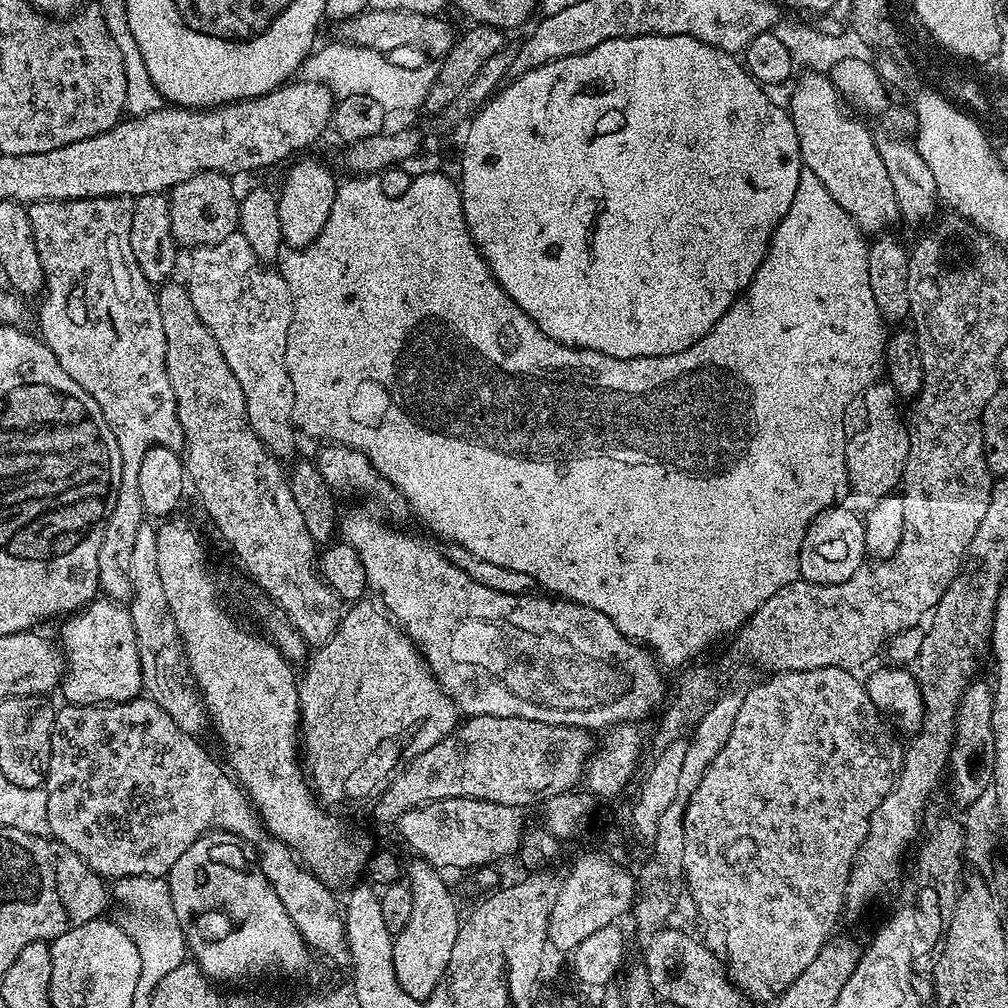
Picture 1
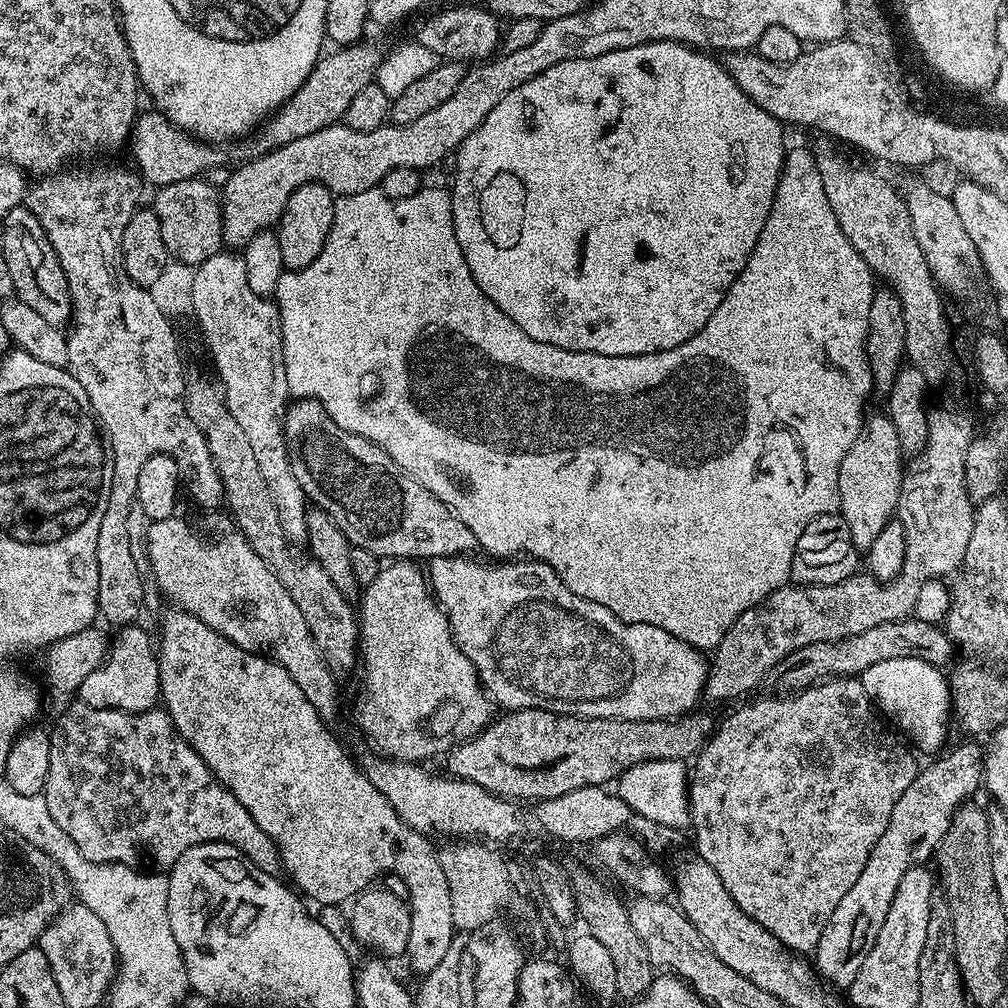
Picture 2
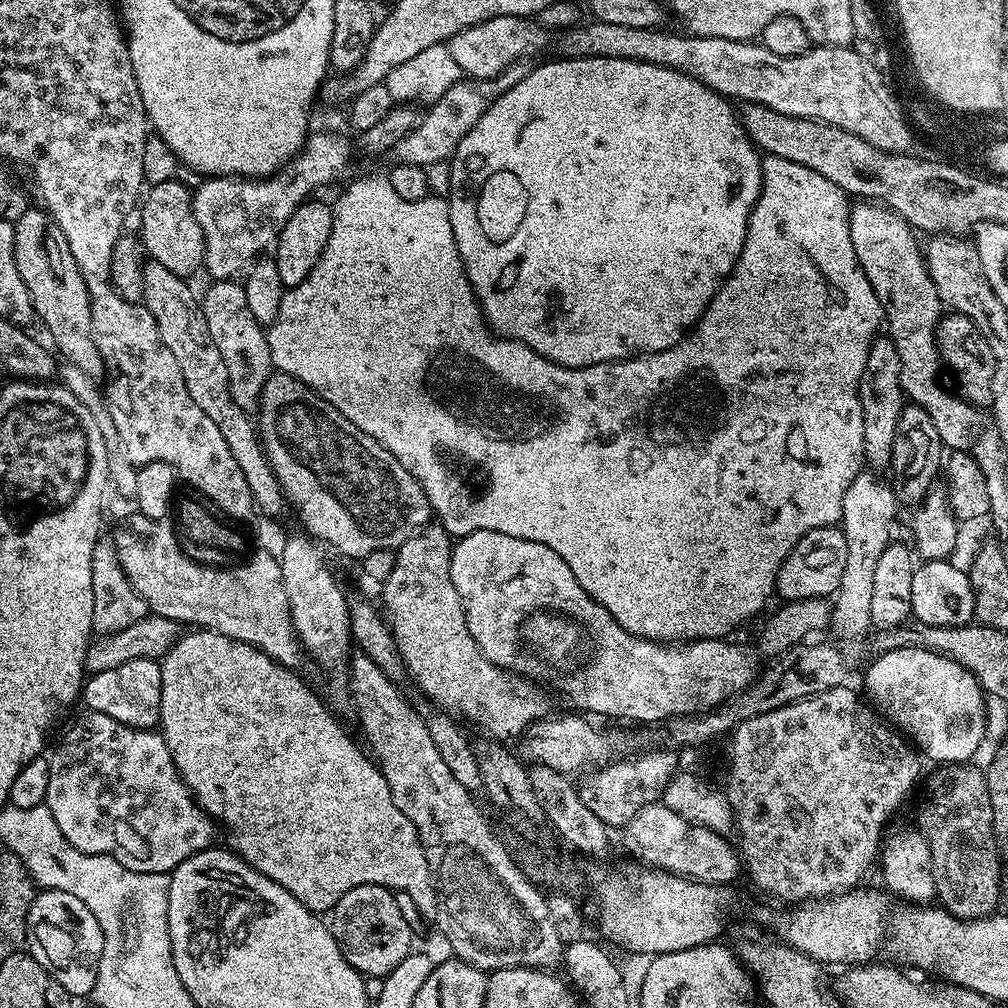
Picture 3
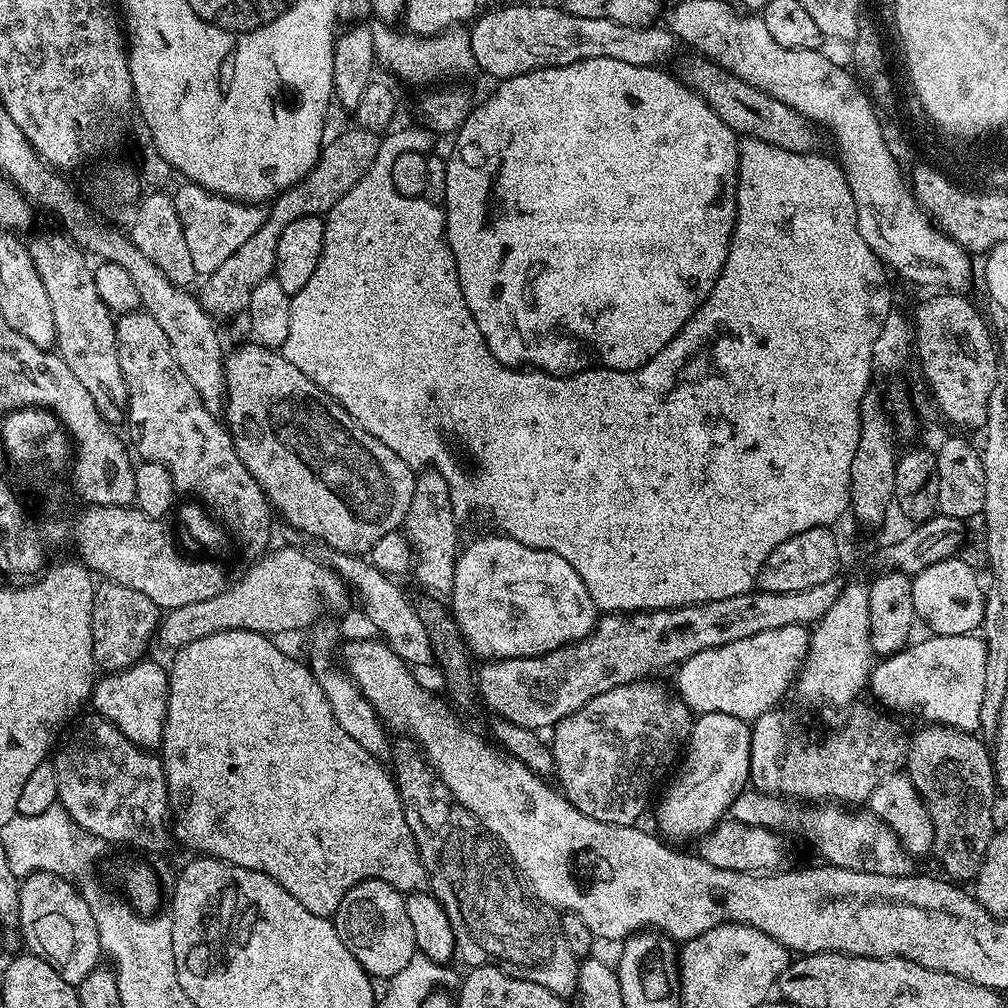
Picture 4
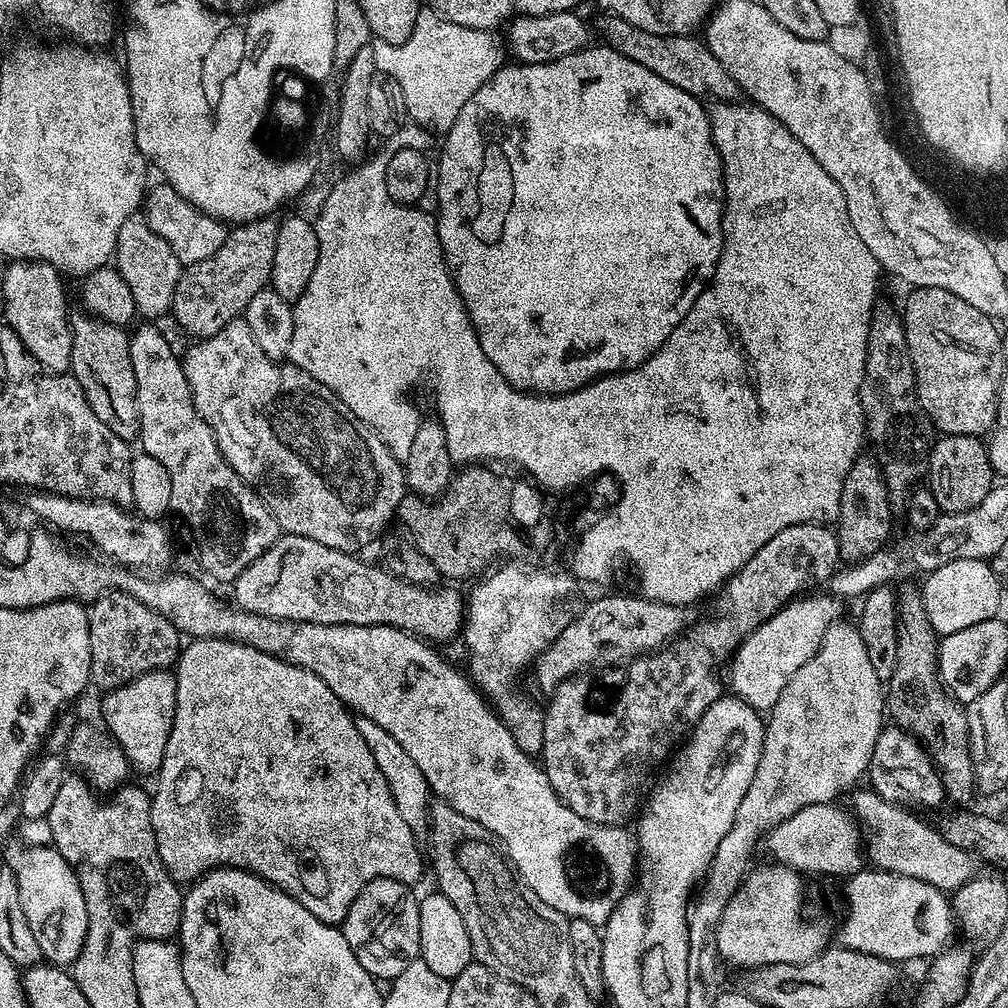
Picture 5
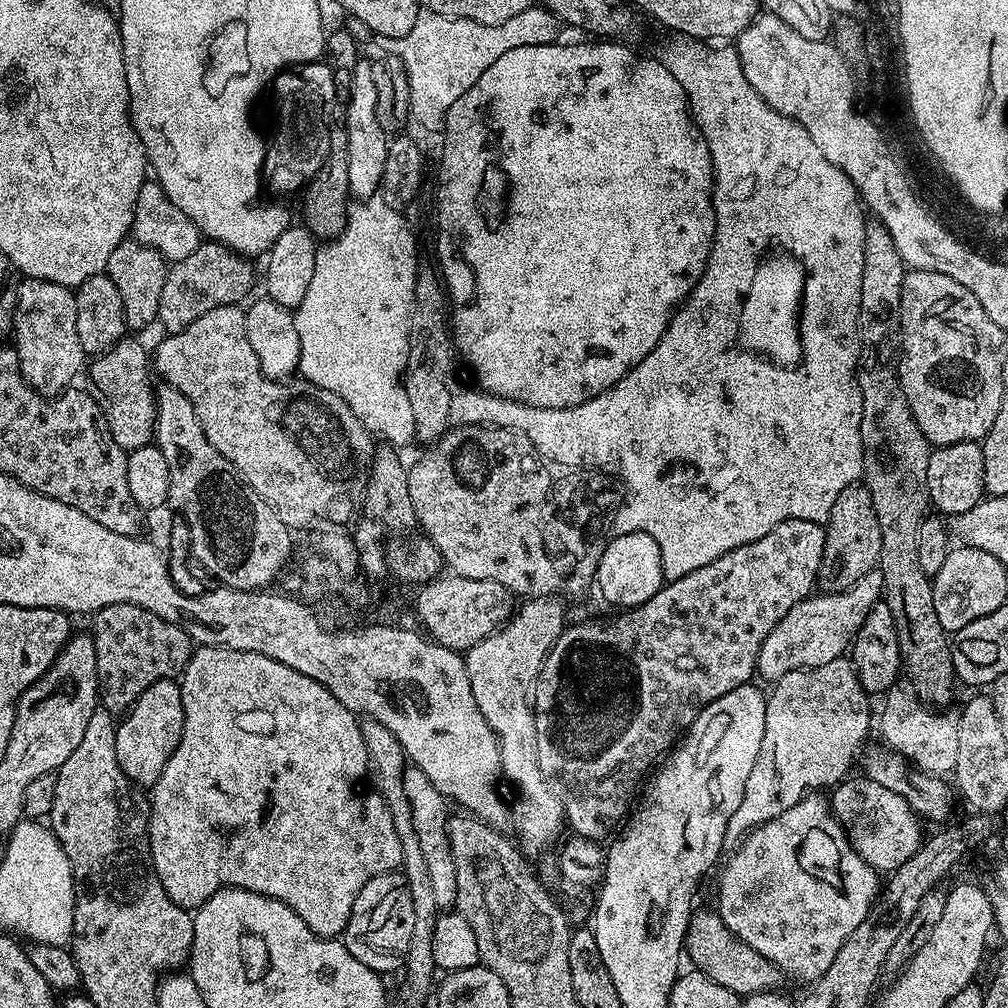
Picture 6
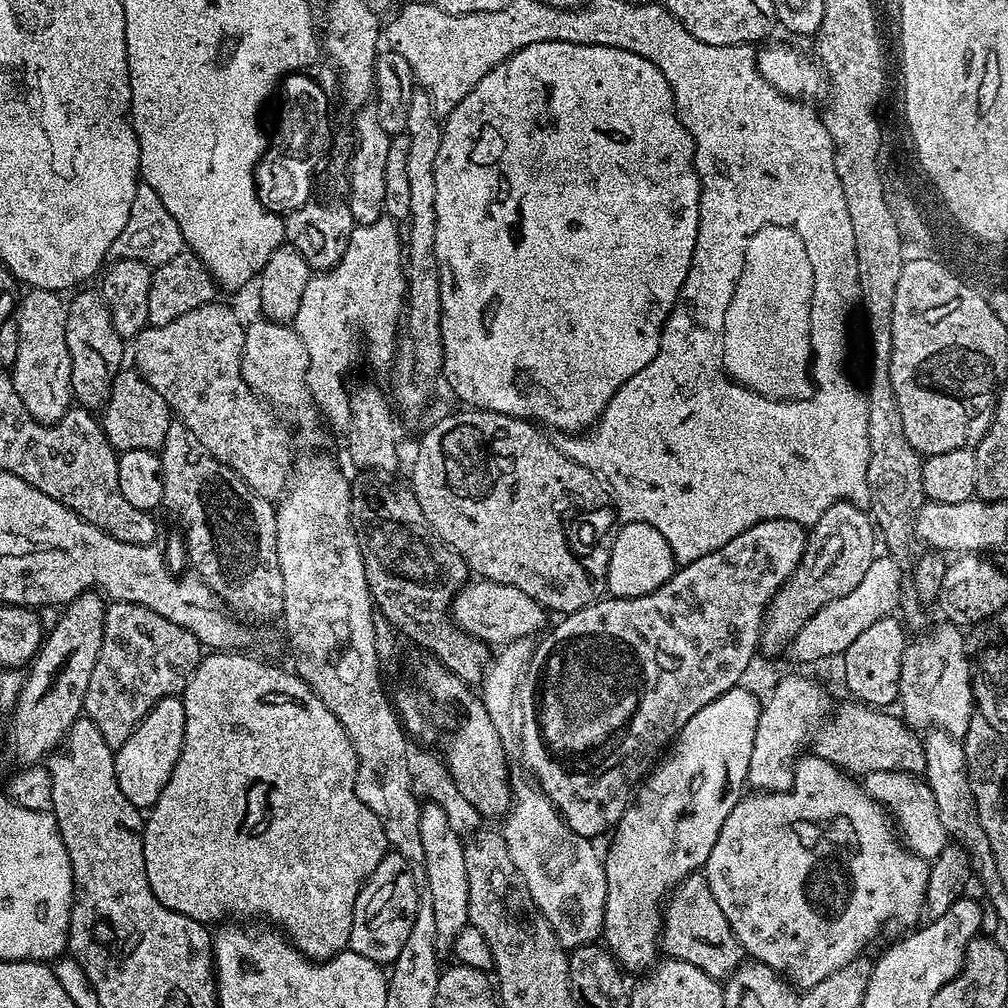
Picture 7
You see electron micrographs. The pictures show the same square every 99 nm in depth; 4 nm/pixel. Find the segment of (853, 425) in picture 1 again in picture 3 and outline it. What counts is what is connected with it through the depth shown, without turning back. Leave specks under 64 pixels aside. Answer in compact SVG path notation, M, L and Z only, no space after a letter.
M862 470L846 486L846 494L842 498L840 518L846 538L846 567L842 569L842 582L838 582L838 590L830 604L830 631L841 636L836 637L841 641L869 635L872 628L870 598L874 587L874 569L878 563L878 554L882 554L882 550L886 550L886 546L894 540L892 519L896 516L898 501L892 493L891 483L887 479L879 480L876 476L879 475L875 471Z

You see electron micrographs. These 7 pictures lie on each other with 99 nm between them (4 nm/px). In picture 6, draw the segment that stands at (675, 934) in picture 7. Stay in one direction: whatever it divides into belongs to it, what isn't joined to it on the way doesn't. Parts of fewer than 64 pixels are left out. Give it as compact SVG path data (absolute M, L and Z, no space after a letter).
M693 911L692 920L688 923L688 933L684 939L684 950L687 959L692 959L691 967L695 971L718 982L718 986L726 986L726 990L730 990L738 997L753 996L759 992L774 992L781 987L780 967L770 962L770 958L758 954L758 950L746 946L746 942L735 936L715 911Z

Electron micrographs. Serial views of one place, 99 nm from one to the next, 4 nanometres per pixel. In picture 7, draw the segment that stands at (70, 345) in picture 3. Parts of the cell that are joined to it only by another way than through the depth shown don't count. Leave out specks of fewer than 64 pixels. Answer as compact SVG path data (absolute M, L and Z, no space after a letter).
M122 370L116 375L108 402L102 409L102 427L117 453L126 450L150 450L159 453L173 423L174 413L169 408L166 398L162 398L162 394L158 394L158 390L150 386L150 382L141 378L139 372Z

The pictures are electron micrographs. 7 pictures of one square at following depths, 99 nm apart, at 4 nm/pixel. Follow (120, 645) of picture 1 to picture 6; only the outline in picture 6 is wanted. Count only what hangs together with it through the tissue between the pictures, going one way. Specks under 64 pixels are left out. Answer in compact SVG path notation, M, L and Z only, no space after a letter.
M176 680L154 682L133 702L121 720L124 721L114 728L118 766L122 766L126 778L133 785L144 790L151 789L158 778L162 778L162 770L166 770L166 762L170 762L170 754L174 754L182 738L184 707L179 683Z

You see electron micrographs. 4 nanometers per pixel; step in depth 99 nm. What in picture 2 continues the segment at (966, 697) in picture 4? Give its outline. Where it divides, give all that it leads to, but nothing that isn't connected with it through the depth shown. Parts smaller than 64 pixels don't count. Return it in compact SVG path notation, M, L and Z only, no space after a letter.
M890 658L887 662L877 662L875 666L870 666L870 670L860 673L858 677L873 705L875 705L881 713L884 711L885 714L909 736L907 739L911 741L917 749L920 747L924 752L934 752L932 754L941 751L939 748L944 744L946 728L948 726L948 716L950 720L952 712L948 680L945 673L943 676L940 672L943 671L941 671L937 665L926 662L922 658Z

